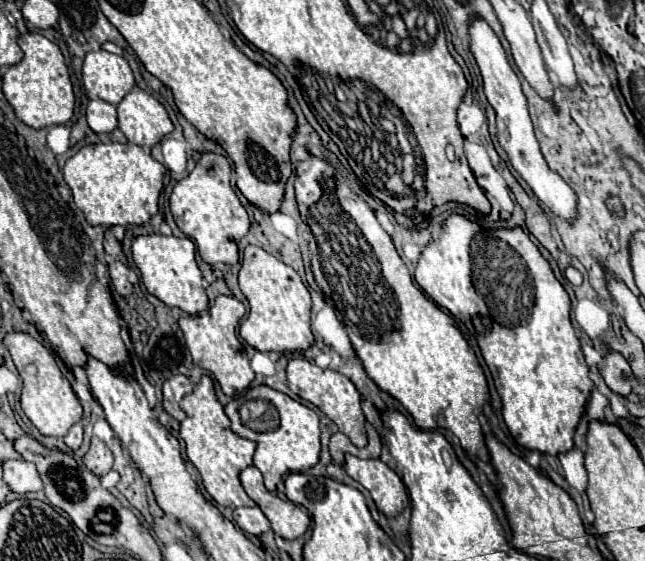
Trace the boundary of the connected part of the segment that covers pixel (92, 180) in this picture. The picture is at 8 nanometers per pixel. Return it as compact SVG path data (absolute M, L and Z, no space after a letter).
M87 144L71 156L63 168L67 186L73 192L77 208L91 226L129 226L145 224L157 214L157 202L163 188L165 166L153 160L137 144Z

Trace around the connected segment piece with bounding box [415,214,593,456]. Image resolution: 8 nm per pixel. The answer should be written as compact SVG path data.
M451 214L441 224L439 238L431 238L427 248L421 252L415 266L415 280L433 302L447 308L453 318L465 322L471 334L475 334L503 402L503 420L517 444L551 456L571 450L575 428L585 412L585 402L593 390L593 382L569 318L569 294L529 236L519 226L493 230L491 236L483 230L475 234L475 222L465 216Z

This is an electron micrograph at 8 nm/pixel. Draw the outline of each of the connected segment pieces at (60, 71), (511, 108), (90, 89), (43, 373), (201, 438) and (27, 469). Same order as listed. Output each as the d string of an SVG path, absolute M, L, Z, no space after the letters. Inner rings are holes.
M27 32L19 36L19 46L23 50L23 60L11 66L3 76L3 96L15 110L17 118L31 128L45 128L55 124L65 124L73 116L75 96L69 80L69 70L65 58L57 44L41 34Z
M481 18L473 20L473 24L469 28L469 36L471 36L471 52L473 52L473 56L475 56L475 60L481 68L481 76L483 76L483 84L485 84L485 96L497 112L497 130L499 130L497 138L499 138L499 144L507 152L513 168L519 172L519 176L535 192L535 196L555 216L559 216L559 218L573 224L577 220L577 196L575 196L573 188L567 186L567 182L547 166L547 162L545 162L545 158L539 150L539 142L533 134L533 124L531 124L529 112L527 112L527 98L521 90L521 82L519 82L517 74L513 72L499 38L487 26L487 22L481 20Z
M95 50L83 62L83 86L89 98L101 98L109 104L119 104L135 86L131 66L123 56Z
M11 332L3 338L3 344L7 346L19 374L23 380L23 394L21 394L21 408L25 416L33 422L33 426L43 434L43 436L65 436L69 428L81 420L83 416L83 406L79 398L75 396L69 380L61 374L55 358L51 352L31 338L25 332Z
M201 376L201 380L195 384L193 392L187 394L181 400L181 408L187 414L187 418L179 426L179 434L185 440L187 446L187 456L195 464L195 468L201 474L205 490L211 494L211 498L227 508L239 508L239 506L253 506L255 502L245 494L241 482L239 482L239 472L247 466L253 464L253 452L255 452L255 442L245 440L231 432L229 428L229 418L223 412L223 406L219 404L215 390L213 390L213 380L209 376Z
M7 460L3 462L3 480L17 494L43 490L43 482L35 464L25 460Z

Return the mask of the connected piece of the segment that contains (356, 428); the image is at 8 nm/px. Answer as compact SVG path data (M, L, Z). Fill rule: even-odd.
M293 358L287 364L287 384L289 390L295 392L299 398L315 404L325 416L329 416L337 428L357 446L367 446L367 434L365 434L365 416L361 410L361 400L347 376L341 372L335 372L331 368L319 368L317 364L305 360L305 358Z

